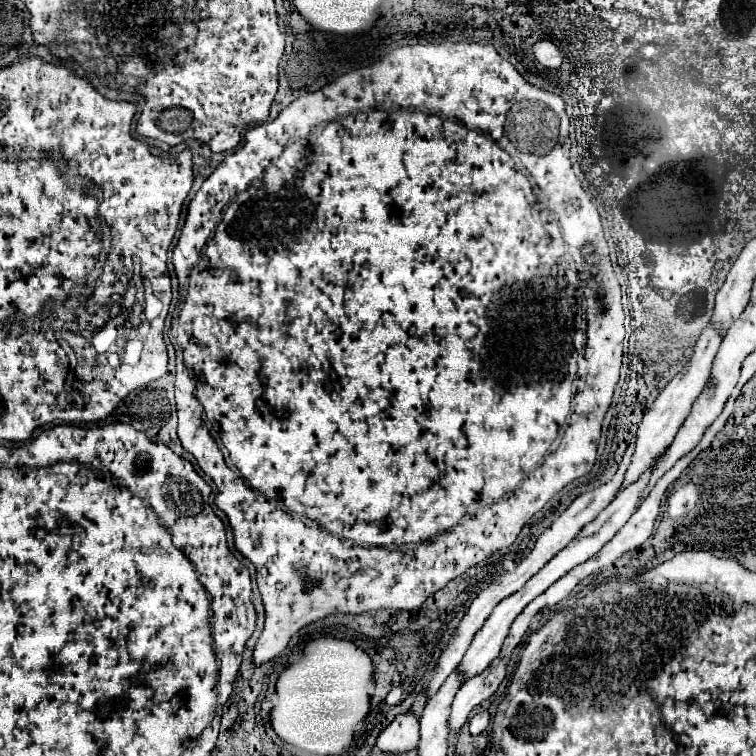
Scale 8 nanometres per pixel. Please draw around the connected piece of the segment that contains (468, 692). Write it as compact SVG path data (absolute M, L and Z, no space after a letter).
M497 657L493 659L493 665L489 665L483 673L473 675L471 679L467 679L463 683L463 687L459 689L459 693L455 695L453 701L453 709L451 709L451 719L449 719L449 729L451 729L451 737L455 737L457 729L463 727L463 723L467 721L469 713L481 705L483 701L487 701L491 695L495 695L495 691L499 689L499 685L503 683L503 679L507 677L507 667L509 667L511 657Z

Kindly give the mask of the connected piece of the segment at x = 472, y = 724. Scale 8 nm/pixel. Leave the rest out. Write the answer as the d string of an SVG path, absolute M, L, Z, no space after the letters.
M487 711L477 713L477 715L469 721L469 731L471 731L471 735L481 735L481 733L487 729L489 721L491 721L491 717L489 717Z

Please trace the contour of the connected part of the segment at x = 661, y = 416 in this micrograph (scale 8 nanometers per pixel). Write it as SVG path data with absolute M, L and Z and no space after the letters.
M707 325L697 341L697 347L695 347L695 353L691 357L691 361L687 363L685 371L681 371L679 375L675 375L669 385L661 391L661 395L655 399L655 403L651 405L651 409L643 415L641 419L641 425L637 429L637 441L635 441L635 451L633 451L633 457L631 457L631 465L625 473L625 479L623 479L623 485L621 485L621 491L629 485L633 485L649 467L651 463L663 455L663 451L669 447L669 443L673 441L673 435L679 431L681 427L681 421L685 421L685 417L689 415L691 411L691 405L693 401L697 399L697 395L701 393L705 381L709 379L709 371L711 371L711 365L713 365L713 359L715 359L715 353L721 345L721 337L717 331L713 331L711 325Z

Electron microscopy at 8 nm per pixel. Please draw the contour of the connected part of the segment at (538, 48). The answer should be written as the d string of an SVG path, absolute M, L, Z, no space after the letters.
M547 39L537 41L537 43L533 45L533 53L535 53L535 57L537 57L537 61L539 61L541 65L551 67L551 69L557 69L557 67L561 65L561 61L563 61L561 51L557 49L557 45L551 43L551 41L547 41Z

